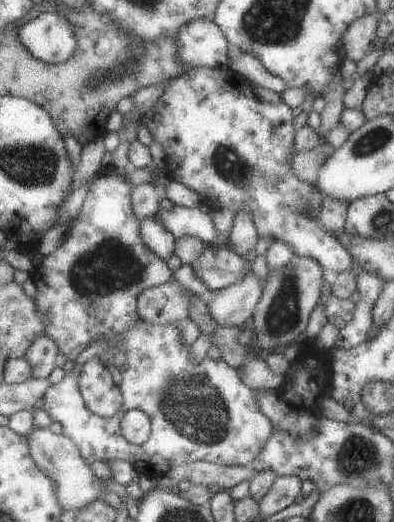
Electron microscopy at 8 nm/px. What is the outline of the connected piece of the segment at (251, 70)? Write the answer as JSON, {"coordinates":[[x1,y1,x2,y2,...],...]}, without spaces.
{"coordinates":[[241,51,238,56,228,58,227,64,233,71,240,73,251,85,257,84,260,88,268,88,280,94,288,88,286,80,270,74,262,68,262,65,250,54]]}

